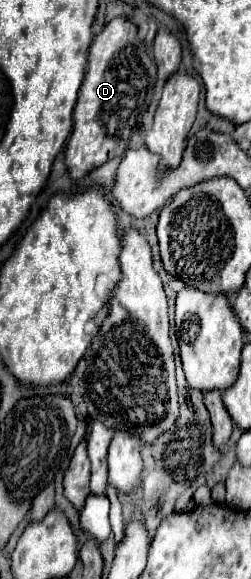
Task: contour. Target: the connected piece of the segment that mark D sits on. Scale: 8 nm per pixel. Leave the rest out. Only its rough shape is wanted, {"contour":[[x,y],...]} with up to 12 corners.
{"contour":[[108,22],[66,146],[72,180],[120,156],[154,94],[152,52]]}

